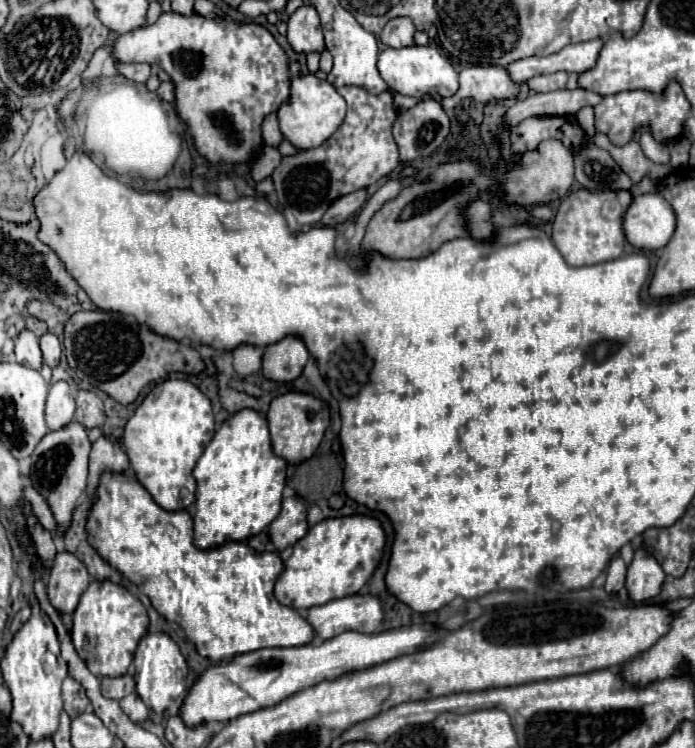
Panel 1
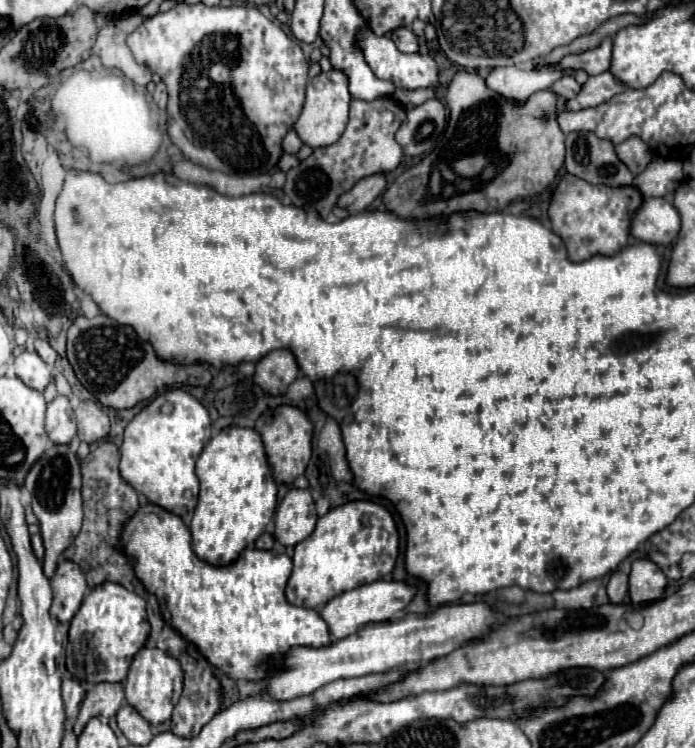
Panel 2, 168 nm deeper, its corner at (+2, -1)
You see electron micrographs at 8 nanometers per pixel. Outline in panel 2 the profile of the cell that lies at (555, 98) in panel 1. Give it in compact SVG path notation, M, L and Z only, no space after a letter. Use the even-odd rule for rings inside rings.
M603 72L597 76L589 76L589 80L581 86L581 92L573 100L567 100L565 106L567 110L583 110L583 108L599 106L609 98L613 98L615 94L619 94L621 90L623 86L609 72Z

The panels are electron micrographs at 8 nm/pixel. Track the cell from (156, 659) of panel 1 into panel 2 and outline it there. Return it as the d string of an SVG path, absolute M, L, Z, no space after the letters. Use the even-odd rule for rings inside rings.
M145 646L135 654L125 682L125 698L135 710L139 710L139 714L147 722L161 724L169 720L175 706L173 700L177 702L177 698L181 696L181 688L183 688L183 670L179 662L173 656L169 656L165 650Z

